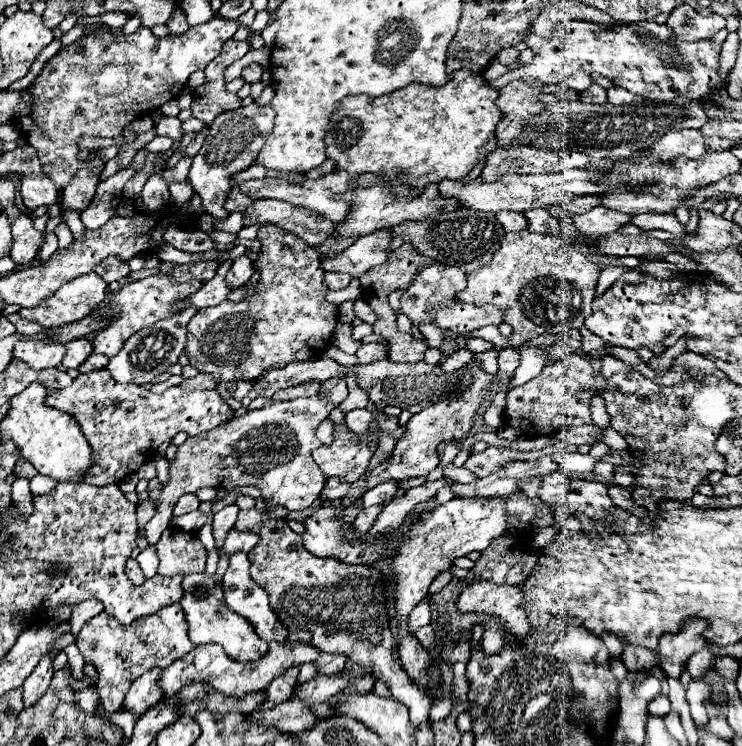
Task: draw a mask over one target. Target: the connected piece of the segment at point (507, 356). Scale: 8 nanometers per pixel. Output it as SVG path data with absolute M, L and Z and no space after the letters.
M513 347L504 348L498 356L498 372L501 383L508 383L520 363L520 353Z

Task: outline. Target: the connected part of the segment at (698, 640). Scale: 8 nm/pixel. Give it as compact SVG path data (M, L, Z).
M686 619L678 633L664 633L660 637L656 651L660 653L660 667L668 677L680 677L688 657L708 645L704 637L706 629L708 623L704 623L704 619Z

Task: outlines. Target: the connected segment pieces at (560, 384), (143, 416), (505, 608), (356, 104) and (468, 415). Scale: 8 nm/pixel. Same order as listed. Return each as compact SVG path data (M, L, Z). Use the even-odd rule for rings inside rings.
M572 353L564 359L554 361L548 367L544 367L536 379L528 381L520 387L514 387L506 395L504 415L506 415L506 421L510 427L514 427L530 437L552 435L552 433L556 433L564 427L572 427L572 425L588 425L588 423L592 423L590 399L604 387L606 387L606 383L602 381L600 375L596 375L592 371L590 361ZM582 387L594 387L594 389L582 389Z
M106 369L78 375L70 387L48 395L46 405L66 411L78 421L84 437L94 449L96 467L100 472L88 472L76 482L96 486L120 483L126 475L136 473L136 469L148 461L148 455L164 441L170 441L176 433L184 431L188 435L198 435L232 417L232 409L224 403L216 389L188 391L180 385L174 385L156 395L136 383L114 383Z
M476 581L466 585L456 599L456 609L460 613L490 613L502 619L508 635L514 639L524 639L532 625L522 607L524 587L522 585L498 585L492 581Z
M468 69L454 71L448 83L442 87L412 83L382 97L350 95L344 99L344 103L340 103L340 111L336 111L328 123L326 155L336 161L336 169L344 169L350 175L360 175L366 171L394 175L396 171L404 169L408 173L408 185L420 193L428 183L438 183L440 179L460 179L478 165L480 153L494 135L502 117L500 109L496 107L496 99L498 91L488 85L484 75L474 75Z
M472 359L468 365L464 365L464 375L460 379L460 389L456 393L452 393L448 397L448 401L438 401L432 407L422 409L420 413L414 413L408 423L404 425L404 435L400 437L400 441L394 447L394 453L388 461L380 463L370 479L368 479L368 489L390 481L390 479L410 479L410 477L426 477L436 465L438 465L438 455L436 455L436 447L442 441L452 441L452 439L462 439L474 421L474 415L478 411L478 407L482 405L482 401L488 397L490 389L492 389L494 377L490 373L486 373L482 369L482 363Z

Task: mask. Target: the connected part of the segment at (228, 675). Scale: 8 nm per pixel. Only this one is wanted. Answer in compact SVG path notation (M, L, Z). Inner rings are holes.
M272 641L266 655L262 655L258 661L242 663L242 661L236 661L236 659L228 657L224 653L222 645L206 643L206 645L198 645L196 651L190 651L186 657L182 657L182 659L174 661L170 667L166 667L160 675L160 685L162 685L164 695L174 695L174 693L180 691L182 685L200 679L200 681L208 681L212 687L216 687L216 691L220 691L224 695L242 699L244 695L248 695L252 691L262 691L264 687L268 687L268 683L274 677L282 675L288 667L296 667L296 665L302 665L306 661L316 661L320 653L322 651L318 647L304 645L304 643L288 643L288 641L278 643L278 641Z

